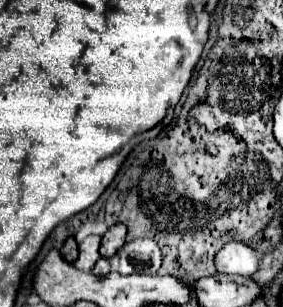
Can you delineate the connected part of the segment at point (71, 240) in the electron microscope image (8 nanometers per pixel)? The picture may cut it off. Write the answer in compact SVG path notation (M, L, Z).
M70 236L63 247L60 249L60 253L66 261L74 263L78 257L78 244L73 236Z

